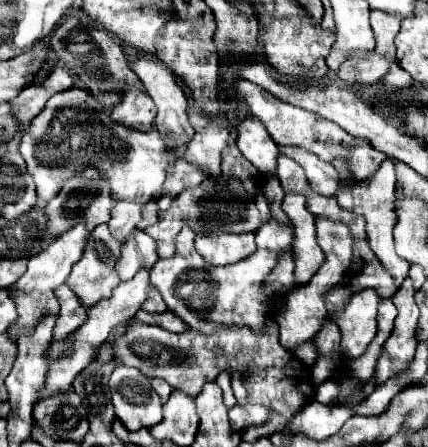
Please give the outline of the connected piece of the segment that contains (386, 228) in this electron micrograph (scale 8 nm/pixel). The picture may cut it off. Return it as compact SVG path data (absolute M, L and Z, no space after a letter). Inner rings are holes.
M381 163L381 169L379 169L379 173L375 173L371 177L371 183L359 183L359 187L355 187L355 191L347 191L347 189L339 191L337 203L347 211L365 217L367 239L369 239L371 251L377 255L381 265L389 271L389 275L395 281L395 287L399 289L407 277L409 263L395 253L395 239L393 239L393 227L397 223L397 215L395 215L395 169L391 167L391 163Z

